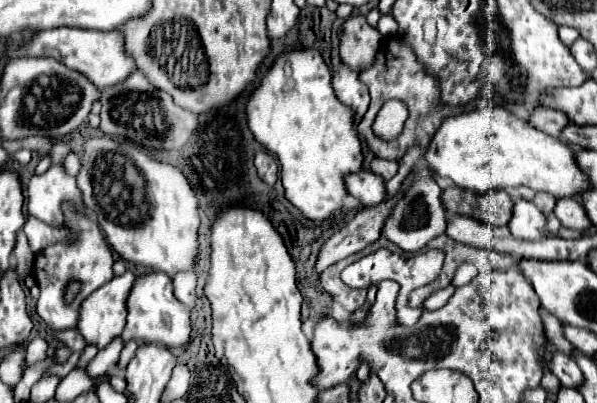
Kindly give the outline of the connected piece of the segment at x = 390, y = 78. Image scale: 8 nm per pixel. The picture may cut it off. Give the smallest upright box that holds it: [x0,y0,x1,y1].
[357,37,481,159]

